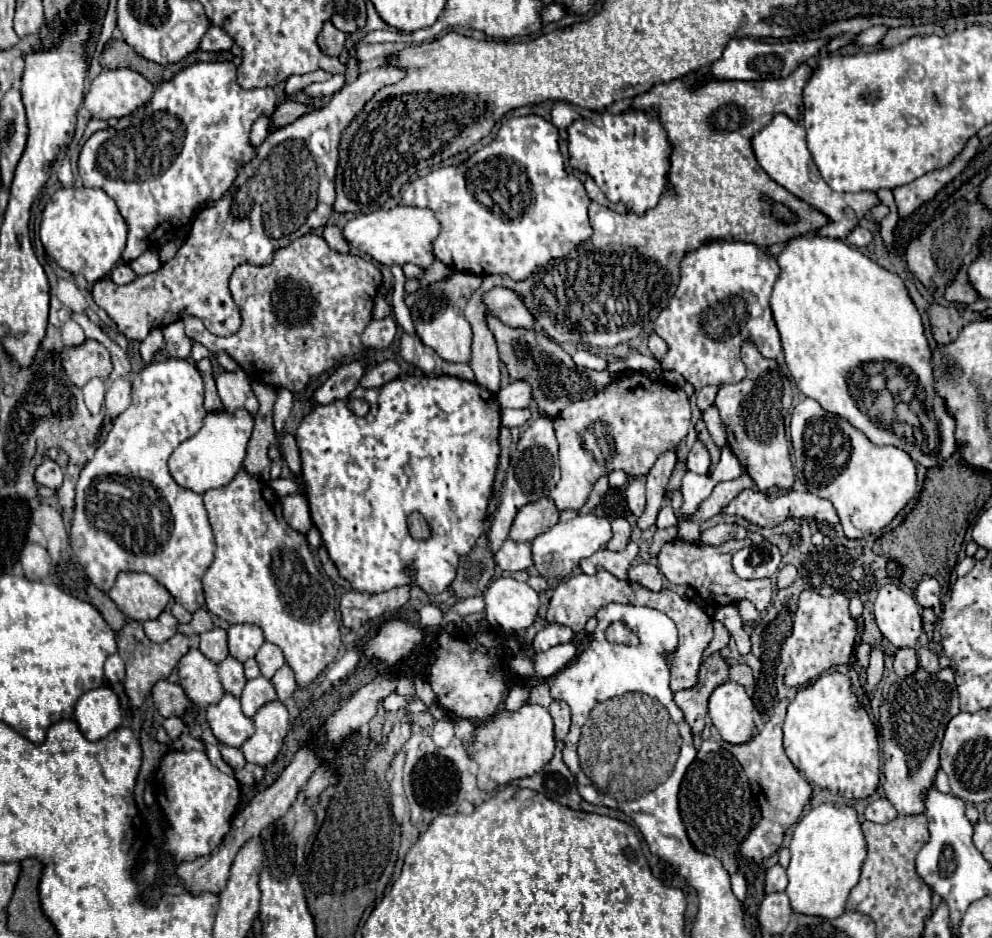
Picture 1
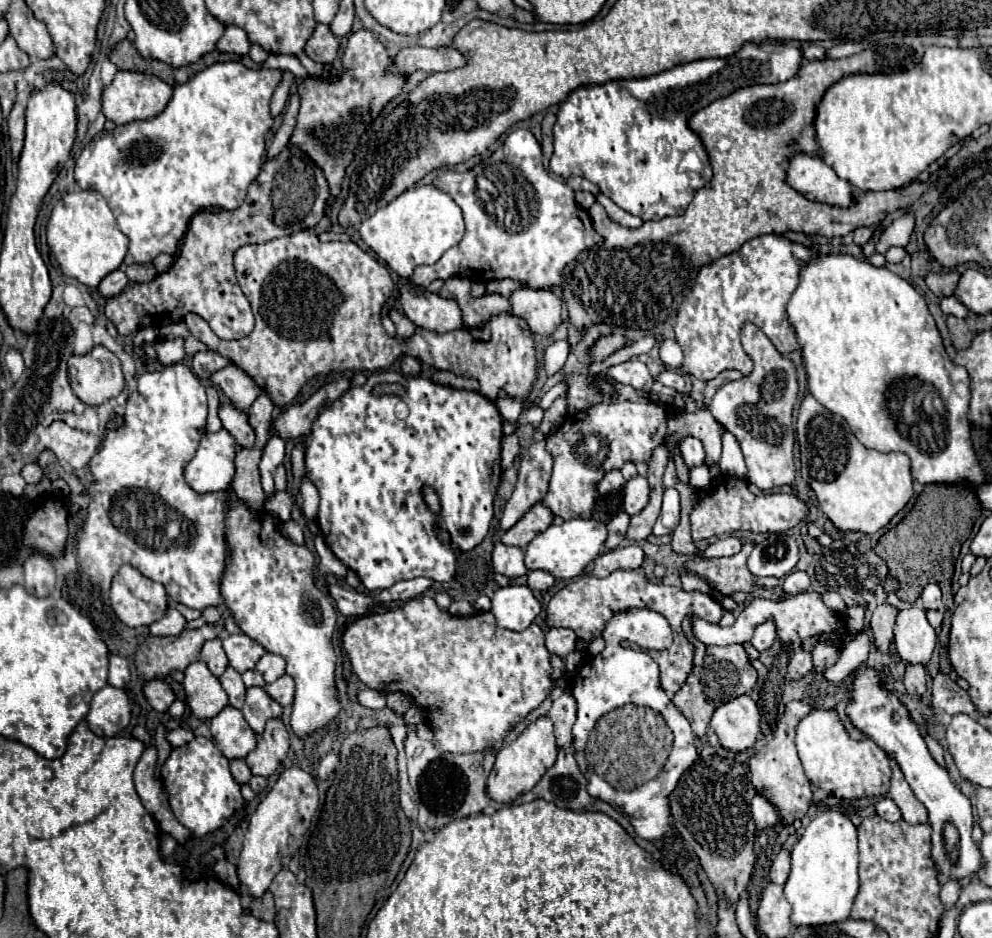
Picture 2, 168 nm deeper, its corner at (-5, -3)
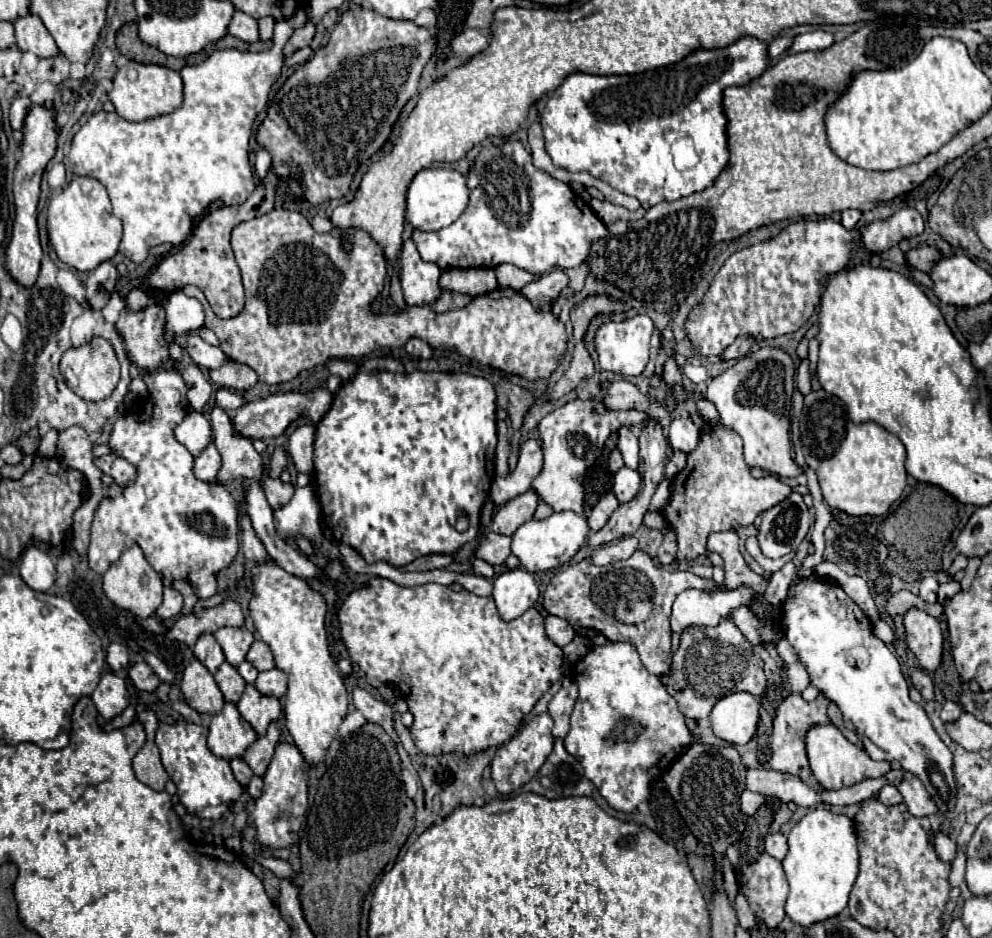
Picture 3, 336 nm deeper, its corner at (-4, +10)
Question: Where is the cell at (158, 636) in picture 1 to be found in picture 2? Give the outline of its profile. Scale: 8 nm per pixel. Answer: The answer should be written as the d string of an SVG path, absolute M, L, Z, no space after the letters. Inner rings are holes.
M167 609L159 621L149 625L149 629L151 629L151 635L157 635L157 637L179 635L185 629L185 623L187 623L185 617L177 609Z

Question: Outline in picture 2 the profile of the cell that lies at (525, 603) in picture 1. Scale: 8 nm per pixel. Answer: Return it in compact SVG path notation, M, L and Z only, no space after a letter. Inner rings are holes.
M507 585L499 587L493 595L491 613L497 625L509 631L527 629L539 615L541 605L527 585Z

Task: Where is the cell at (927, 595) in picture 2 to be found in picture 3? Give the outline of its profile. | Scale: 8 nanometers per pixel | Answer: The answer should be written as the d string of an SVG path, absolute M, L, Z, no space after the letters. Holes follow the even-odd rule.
M922 578L920 582L920 598L924 598L926 602L936 602L936 594L938 594L938 582L936 578Z

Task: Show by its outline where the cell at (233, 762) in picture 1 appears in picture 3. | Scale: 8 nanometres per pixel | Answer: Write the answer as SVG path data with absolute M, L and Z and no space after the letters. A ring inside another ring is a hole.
M232 758L230 760L230 766L232 766L232 772L234 772L234 776L236 776L236 780L242 784L242 786L246 786L248 782L250 782L250 778L252 778L252 770L250 770L250 766L242 760L242 758Z

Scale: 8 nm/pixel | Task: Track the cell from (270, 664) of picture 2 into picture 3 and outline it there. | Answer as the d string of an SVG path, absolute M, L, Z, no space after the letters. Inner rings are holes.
M256 640L250 650L248 650L248 656L246 660L256 668L256 670L272 670L276 664L274 664L274 656L272 656L272 650L268 648L268 644L264 644L262 640Z

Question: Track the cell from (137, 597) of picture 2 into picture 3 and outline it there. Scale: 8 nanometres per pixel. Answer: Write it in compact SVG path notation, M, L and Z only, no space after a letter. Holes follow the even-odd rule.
M138 544L124 550L122 556L104 572L104 594L116 606L130 610L140 618L152 616L156 608L162 604L162 578L158 574L158 582L156 582L156 570L148 564Z

